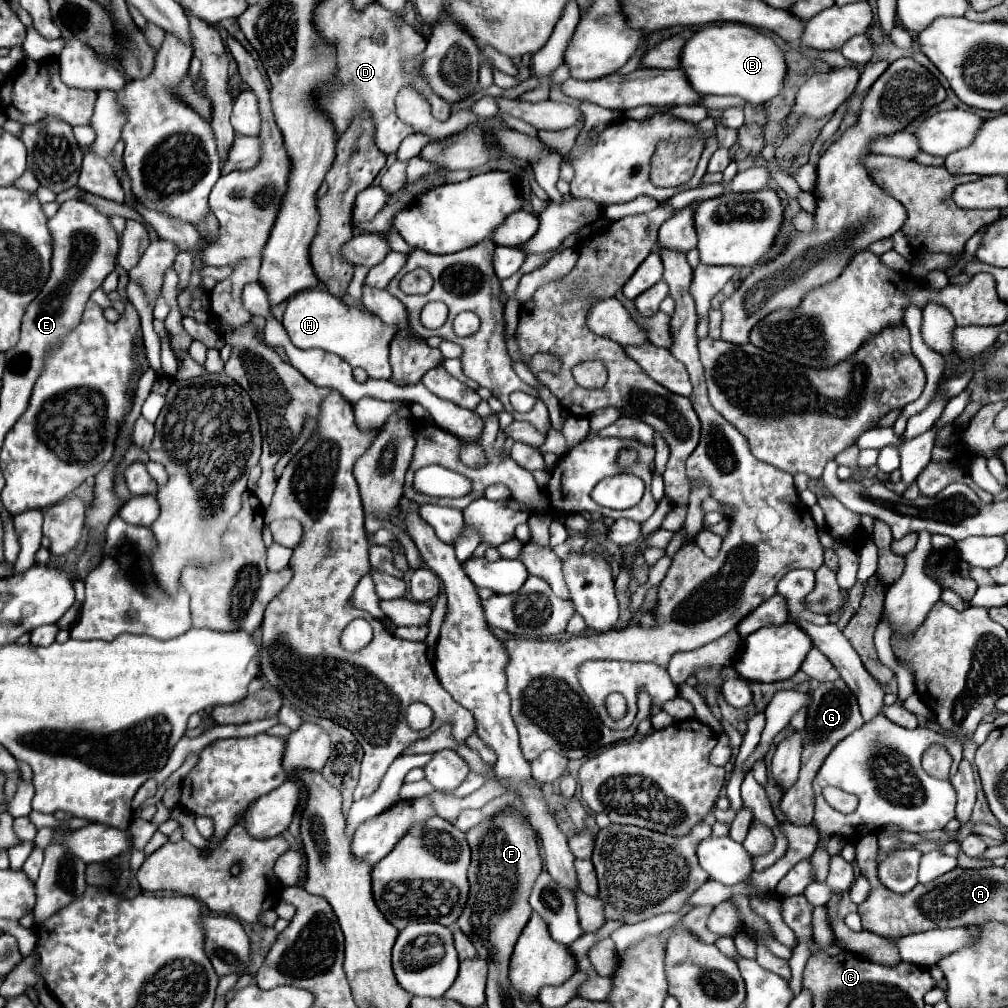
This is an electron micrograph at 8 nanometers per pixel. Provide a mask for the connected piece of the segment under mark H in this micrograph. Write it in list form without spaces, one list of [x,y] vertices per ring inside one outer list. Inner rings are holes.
[[[307,289],[293,295],[287,301],[283,327],[291,343],[299,349],[313,349],[313,347],[325,349],[345,359],[351,367],[365,369],[367,375],[373,379],[391,379],[391,365],[389,365],[391,327],[383,327],[383,323],[375,319],[375,315],[359,309],[357,305],[343,303],[323,289]]]

